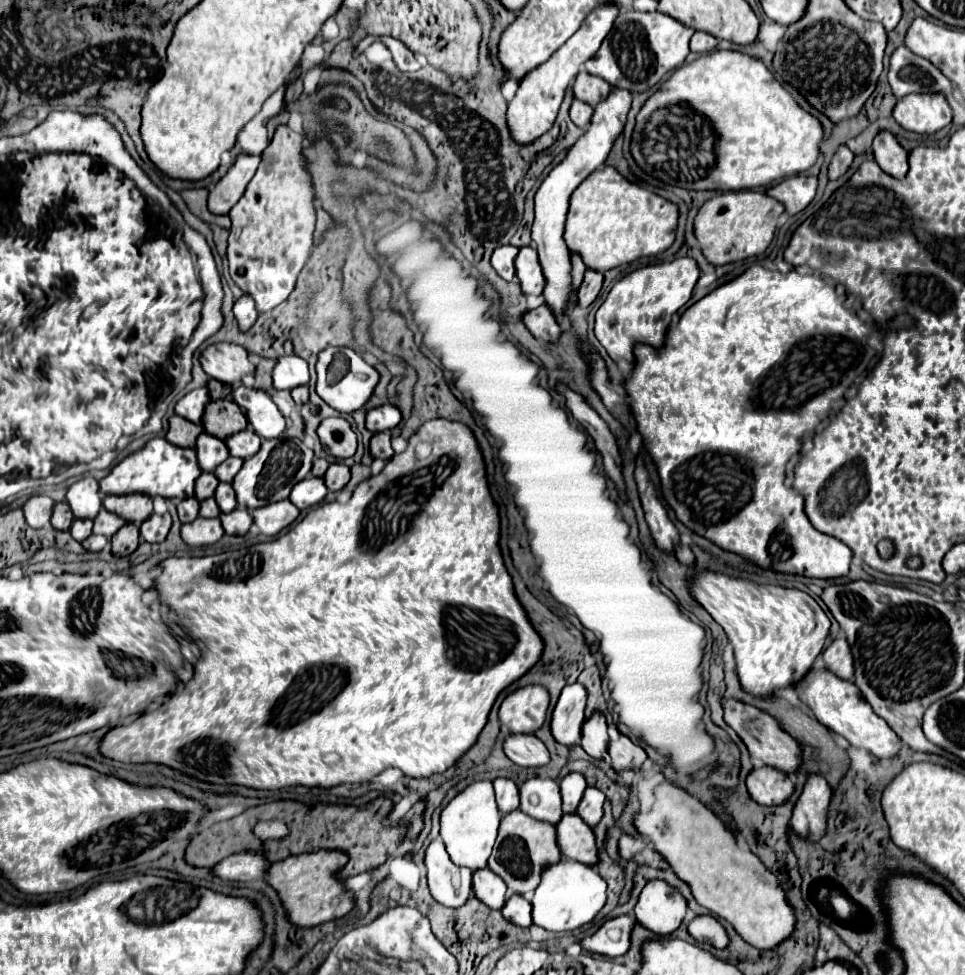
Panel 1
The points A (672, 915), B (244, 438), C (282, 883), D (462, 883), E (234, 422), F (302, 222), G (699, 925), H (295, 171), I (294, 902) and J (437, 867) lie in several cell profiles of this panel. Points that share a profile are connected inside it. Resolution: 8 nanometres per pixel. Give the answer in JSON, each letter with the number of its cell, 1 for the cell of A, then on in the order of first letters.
{"A":1,"B":2,"C":3,"D":4,"E":5,"F":6,"G":7,"H":6,"I":3,"J":4}

